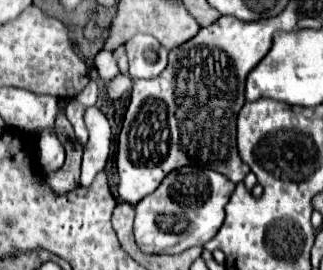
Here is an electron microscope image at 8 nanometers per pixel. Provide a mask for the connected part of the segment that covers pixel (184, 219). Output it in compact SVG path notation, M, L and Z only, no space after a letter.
M185 166L165 176L161 186L145 196L137 204L135 216L135 242L143 252L151 254L173 254L183 252L191 246L205 246L225 220L225 204L229 202L235 184L223 174L207 168Z

